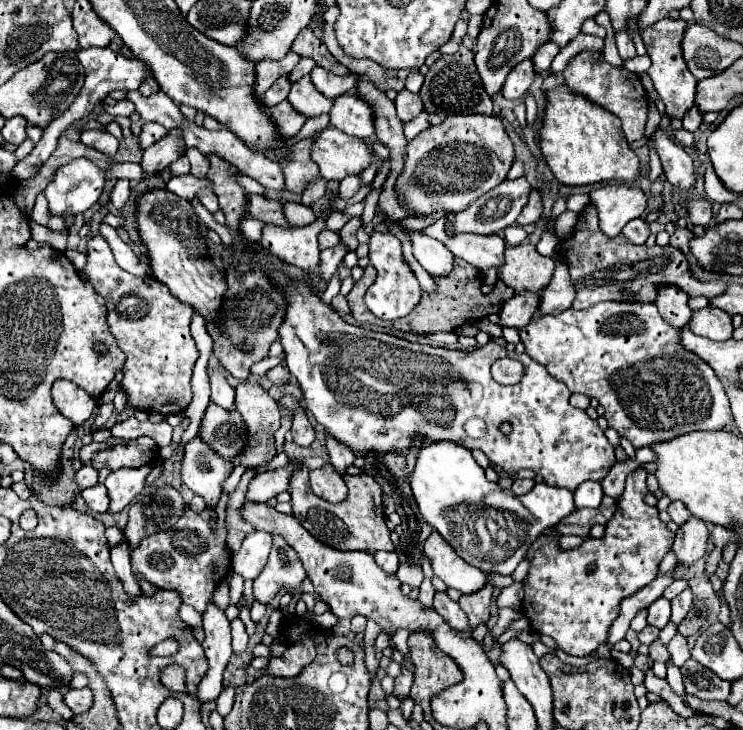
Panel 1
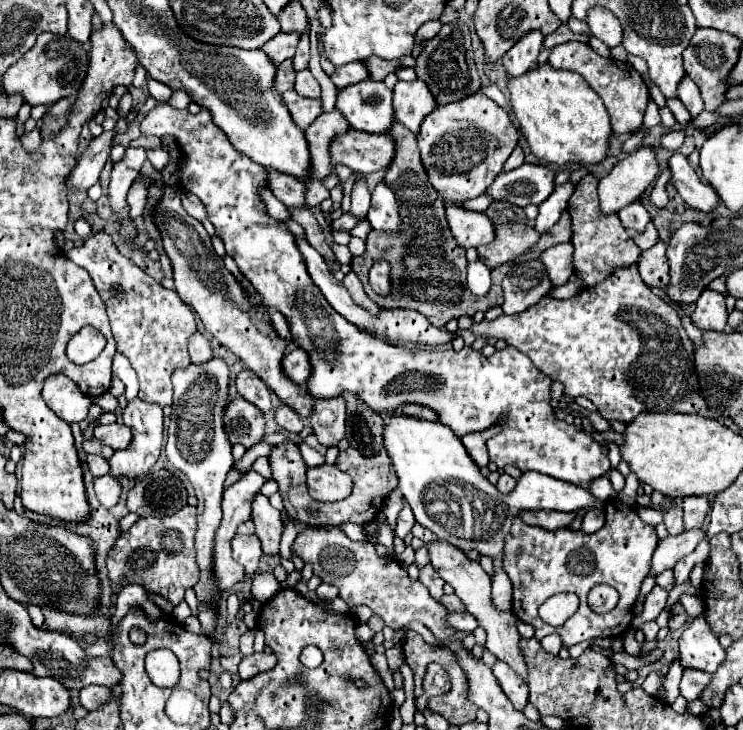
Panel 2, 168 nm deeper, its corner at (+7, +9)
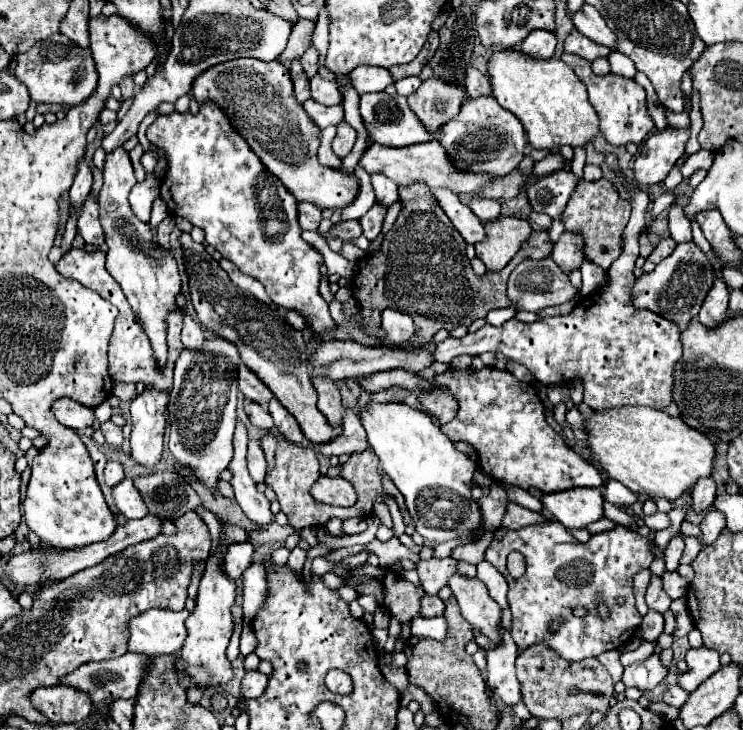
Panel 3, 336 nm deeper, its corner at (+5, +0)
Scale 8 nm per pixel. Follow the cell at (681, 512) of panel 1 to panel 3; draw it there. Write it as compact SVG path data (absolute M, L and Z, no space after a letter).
M676 534L664 550L666 552L666 570L678 570L682 550L684 550L684 538L680 534Z

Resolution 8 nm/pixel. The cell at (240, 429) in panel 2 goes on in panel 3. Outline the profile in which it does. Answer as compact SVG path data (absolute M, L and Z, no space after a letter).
M252 402L252 404L246 404L246 406L244 406L244 412L248 414L252 426L256 426L256 428L260 428L260 430L270 430L270 428L274 426L272 416L268 414L268 410L264 410L262 406L258 406L258 404L254 404L254 402Z

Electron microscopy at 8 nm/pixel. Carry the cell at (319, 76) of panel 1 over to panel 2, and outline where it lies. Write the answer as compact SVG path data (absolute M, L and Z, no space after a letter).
M356 61L356 63L346 63L346 65L340 65L336 69L336 73L330 75L334 85L344 89L348 85L354 85L354 83L360 83L360 81L366 81L368 79L368 69L362 61Z

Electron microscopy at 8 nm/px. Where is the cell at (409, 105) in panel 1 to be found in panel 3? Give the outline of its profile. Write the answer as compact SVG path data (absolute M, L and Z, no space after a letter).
M430 78L424 80L414 94L408 96L408 104L418 120L422 120L426 128L430 128L430 132L438 132L444 122L458 114L464 96L466 94L460 86Z

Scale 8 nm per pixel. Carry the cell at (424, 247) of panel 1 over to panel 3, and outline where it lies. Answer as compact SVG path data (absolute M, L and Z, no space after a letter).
M374 174L372 186L376 192L376 204L382 204L382 208L390 208L394 202L398 202L398 186L392 180L386 180L386 176Z

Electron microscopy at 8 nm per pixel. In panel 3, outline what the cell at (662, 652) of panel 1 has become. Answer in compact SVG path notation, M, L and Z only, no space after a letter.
M648 612L640 624L640 634L642 634L642 640L648 640L648 642L656 642L658 636L662 634L664 630L664 618L662 614L658 612Z

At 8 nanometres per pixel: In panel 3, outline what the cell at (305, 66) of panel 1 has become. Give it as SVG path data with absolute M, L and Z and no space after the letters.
M312 46L312 48L308 48L308 50L304 52L304 56L300 58L300 64L302 64L304 72L306 72L310 78L316 76L316 62L318 62L318 50Z

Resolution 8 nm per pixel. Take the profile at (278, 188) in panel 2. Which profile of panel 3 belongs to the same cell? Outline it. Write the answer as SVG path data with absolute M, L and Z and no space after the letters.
M310 202L298 204L298 224L302 230L318 230L320 220L322 220L320 210L314 204L310 204Z

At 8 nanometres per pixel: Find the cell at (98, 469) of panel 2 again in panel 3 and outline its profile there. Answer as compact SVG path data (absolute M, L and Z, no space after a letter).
M114 460L108 462L106 468L104 468L104 480L106 480L106 484L112 488L112 486L116 486L122 478L124 478L122 464L120 464L120 462L114 462Z

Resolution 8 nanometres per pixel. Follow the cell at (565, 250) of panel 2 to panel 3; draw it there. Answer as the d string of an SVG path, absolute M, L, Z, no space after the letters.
M564 232L560 236L560 240L554 244L554 250L552 250L552 260L562 268L562 272L570 274L574 270L580 270L582 266L582 238L574 232Z

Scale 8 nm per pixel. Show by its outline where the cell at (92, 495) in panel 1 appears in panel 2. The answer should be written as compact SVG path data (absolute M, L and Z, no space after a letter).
M104 475L104 477L98 477L98 479L94 481L94 489L96 489L96 495L98 495L100 503L110 509L110 507L114 507L114 505L118 503L122 485L120 485L120 481L118 481L116 477Z

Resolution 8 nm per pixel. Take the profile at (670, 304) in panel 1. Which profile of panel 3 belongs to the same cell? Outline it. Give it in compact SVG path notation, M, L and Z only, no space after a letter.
M672 238L660 240L660 244L654 248L654 252L646 258L646 264L644 264L642 270L644 270L644 272L652 272L658 262L662 262L666 256L670 256L670 254L674 252L674 248L676 248L676 242L674 242Z

